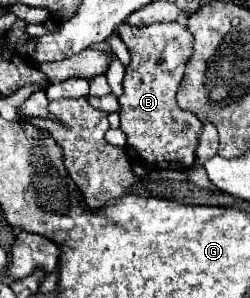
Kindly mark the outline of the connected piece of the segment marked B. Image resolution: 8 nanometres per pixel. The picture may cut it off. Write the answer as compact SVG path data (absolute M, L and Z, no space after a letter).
M176 21L146 27L122 23L118 27L118 37L132 57L124 75L124 93L118 97L122 105L120 129L126 133L128 145L138 151L144 165L150 169L188 171L196 163L196 145L202 123L194 113L178 107L176 91L184 77L186 61L192 55L192 33Z

